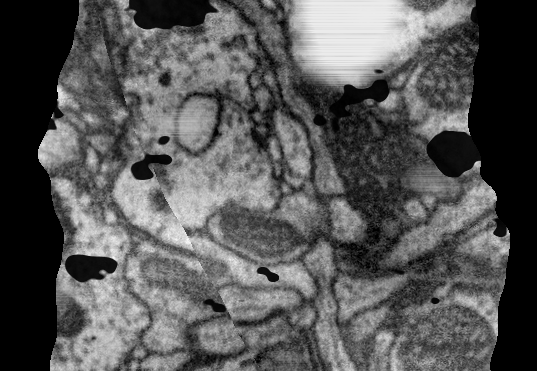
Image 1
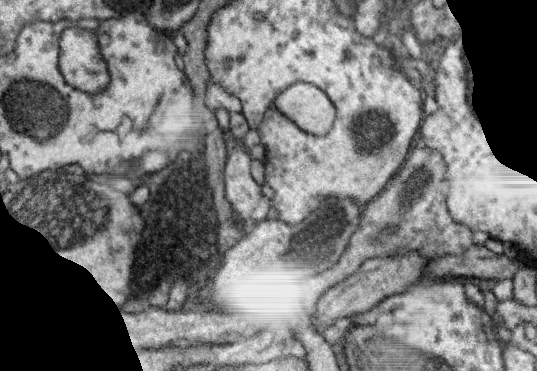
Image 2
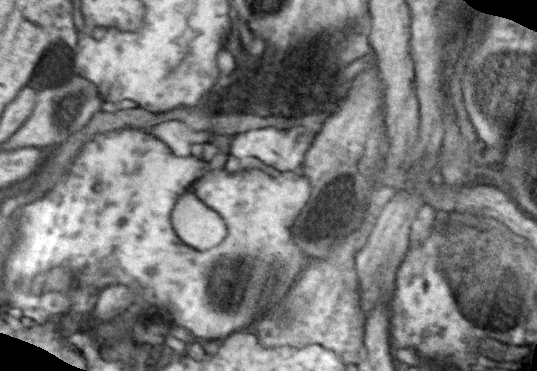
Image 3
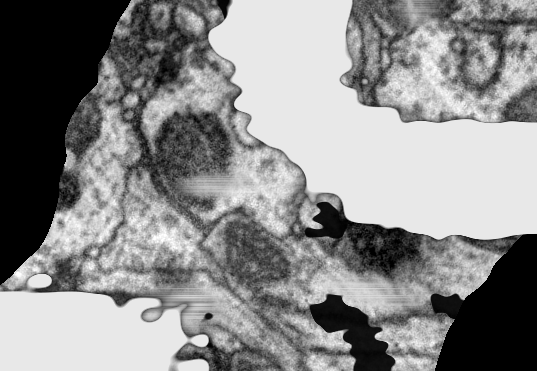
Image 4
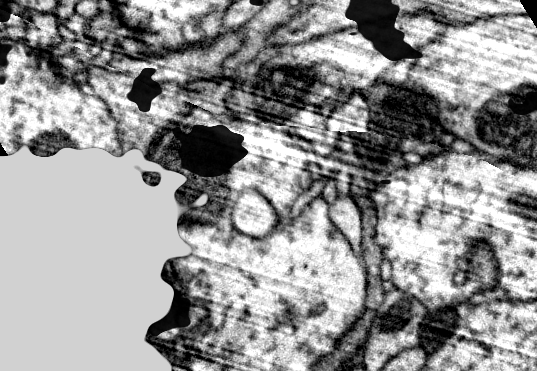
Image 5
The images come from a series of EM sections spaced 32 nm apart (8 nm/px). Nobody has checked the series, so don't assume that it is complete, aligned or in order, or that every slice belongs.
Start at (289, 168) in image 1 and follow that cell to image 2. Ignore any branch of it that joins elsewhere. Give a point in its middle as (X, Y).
(243, 193)

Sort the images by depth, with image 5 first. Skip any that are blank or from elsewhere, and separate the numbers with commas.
5, 4, 3, 2, 1

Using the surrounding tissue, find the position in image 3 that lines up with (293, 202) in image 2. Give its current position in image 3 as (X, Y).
(287, 194)

